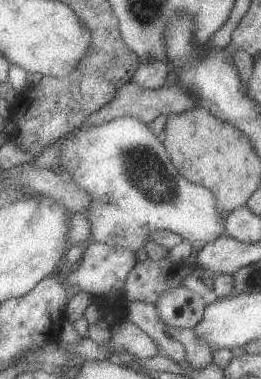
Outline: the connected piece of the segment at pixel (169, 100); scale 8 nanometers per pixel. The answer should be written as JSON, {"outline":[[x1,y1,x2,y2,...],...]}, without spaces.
{"outline":[[129,82,118,89,116,96,110,103,104,105,99,111,92,113,89,117,86,117,86,121,77,129,84,129,84,127,90,129,90,127,94,127,94,125,102,125,102,123,108,123,120,117,136,117,136,119,140,119,142,123,149,125,160,115,178,115,180,113,186,113,186,111,190,111,190,109,194,109,195,107,196,99,194,99,192,95,188,95,188,93,178,85,154,90,144,89,144,87,136,85,136,83]]}

